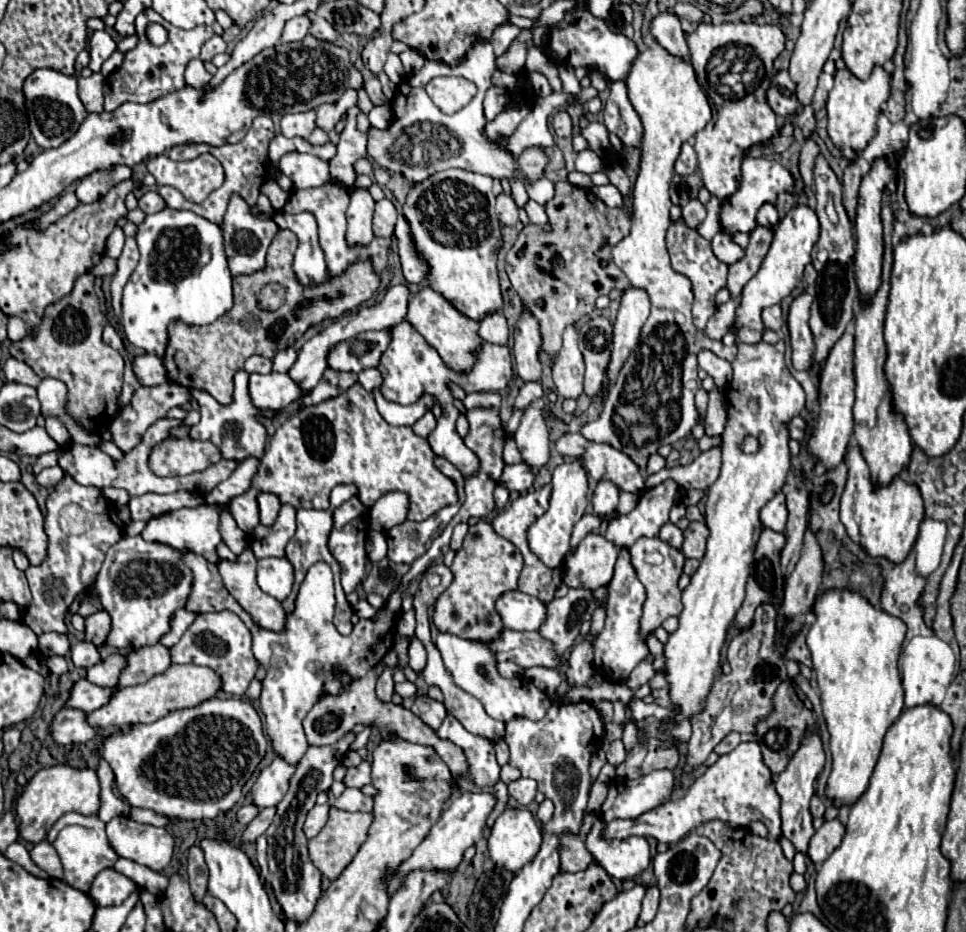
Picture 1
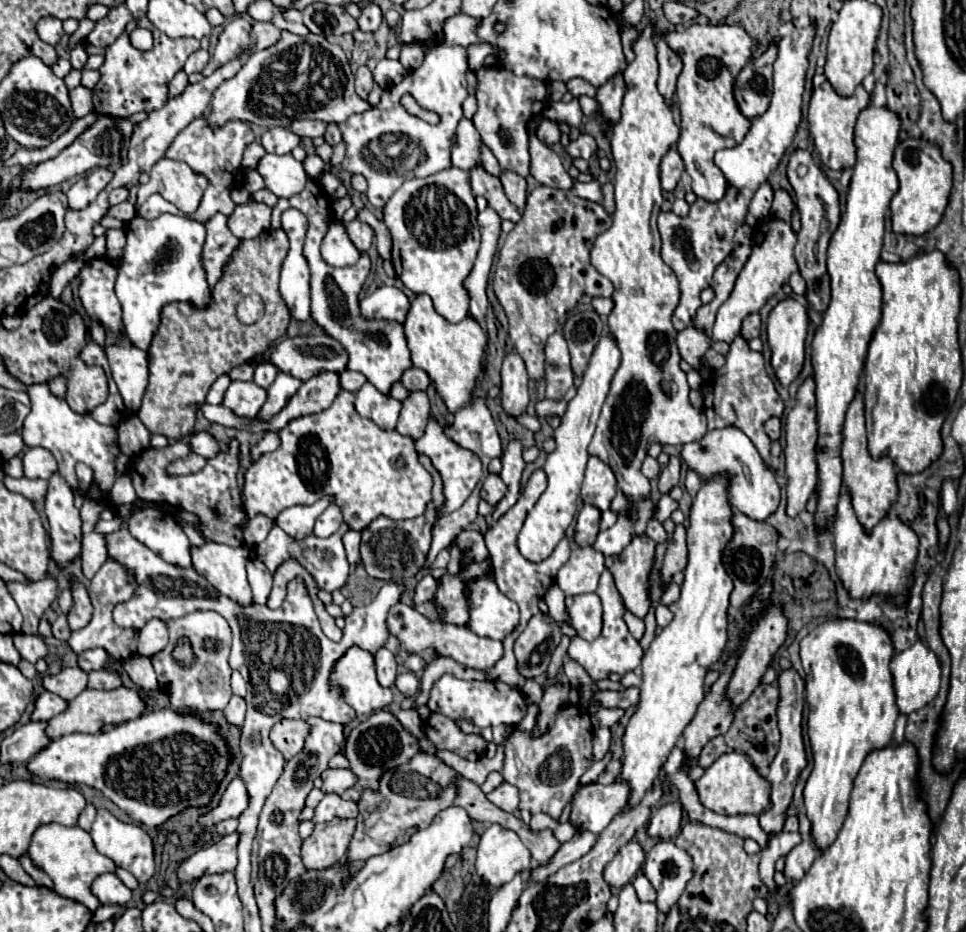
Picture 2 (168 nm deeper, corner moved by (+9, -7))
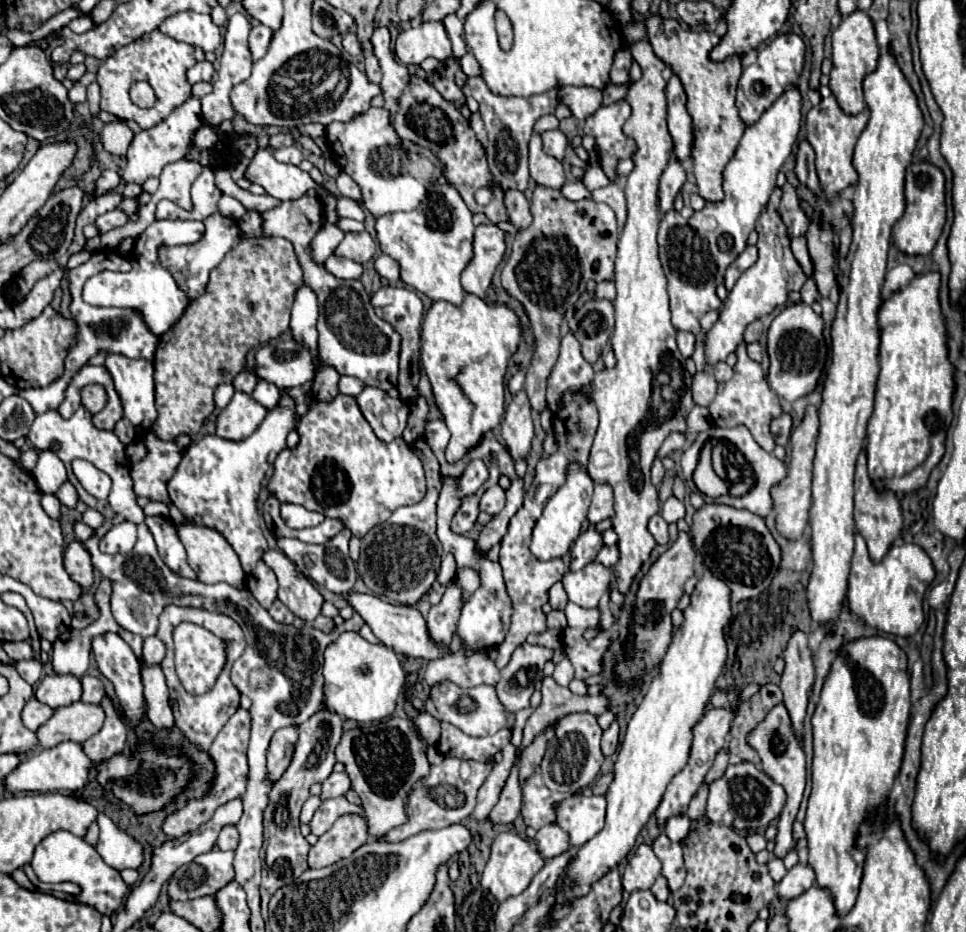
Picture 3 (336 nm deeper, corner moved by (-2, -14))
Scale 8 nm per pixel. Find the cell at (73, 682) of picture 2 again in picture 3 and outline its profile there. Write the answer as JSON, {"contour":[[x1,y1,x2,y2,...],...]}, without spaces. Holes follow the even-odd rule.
{"contour":[[51,674,45,676,39,684,39,688,35,690,35,698,51,708,61,708,61,706,69,706,71,702,81,700,83,694,83,686,81,680,71,676,71,674]]}

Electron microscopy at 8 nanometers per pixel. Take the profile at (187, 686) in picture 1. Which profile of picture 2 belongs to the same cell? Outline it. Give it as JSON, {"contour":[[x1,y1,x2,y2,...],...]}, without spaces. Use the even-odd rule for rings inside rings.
{"contour":[[118,687,112,691,86,689,72,701,68,701,68,709,64,709,64,713,52,717,52,721,46,723,46,735,50,739,58,739,70,733,98,733,108,725,120,725,124,721,136,719,140,717,140,713,142,713,142,697,138,689,126,689,126,687]]}

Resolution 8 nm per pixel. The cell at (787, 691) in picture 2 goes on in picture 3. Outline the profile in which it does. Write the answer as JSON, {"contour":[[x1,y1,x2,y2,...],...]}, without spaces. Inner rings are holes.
{"contour":[[795,632,783,656,785,656,785,672,781,676,779,688,783,690,785,696,783,704,791,716,793,730,797,738,803,740,803,718,807,714,809,692,813,688,813,678,815,678,811,650,807,646,807,634]]}

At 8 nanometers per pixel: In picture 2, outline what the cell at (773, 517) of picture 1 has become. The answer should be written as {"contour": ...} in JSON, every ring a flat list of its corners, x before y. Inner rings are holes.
{"contour":[[736,427,712,429,700,441,686,443,680,451,680,459,686,463,688,471,698,473,702,481,708,481,716,475,726,473,728,475,728,499,730,499,732,509,738,509,756,521,766,521,780,503,780,487,776,483,774,469,770,469,762,461,752,441]]}

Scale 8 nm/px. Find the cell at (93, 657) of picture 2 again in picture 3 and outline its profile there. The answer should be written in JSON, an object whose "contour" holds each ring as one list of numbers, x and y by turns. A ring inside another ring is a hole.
{"contour":[[103,634,99,638,93,640,93,654,97,660,97,668,99,672,115,686,115,692,119,696,119,702,125,710,125,716,129,718,129,724,135,728,139,724,139,718,143,716,145,710,145,700,143,700,143,684,141,684,141,662,135,658,135,654,131,652,131,648,123,642,121,636,115,634]]}

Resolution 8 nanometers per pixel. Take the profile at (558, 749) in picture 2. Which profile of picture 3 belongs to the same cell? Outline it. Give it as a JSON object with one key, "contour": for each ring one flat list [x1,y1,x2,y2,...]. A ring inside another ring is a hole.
{"contour":[[583,712,583,714,569,714,561,720,557,736,547,746,543,762,539,764,539,772,535,770,521,786,523,790,523,818,525,824,539,830,545,824,553,824,555,818,543,818,545,814,555,816,555,804,565,800,567,796,577,794,581,788,591,784,601,770,603,754,601,754,601,728,597,718],[545,784,545,788,543,788]]}

